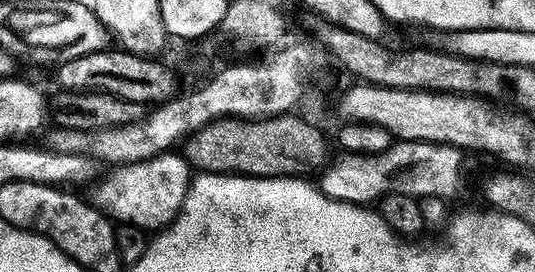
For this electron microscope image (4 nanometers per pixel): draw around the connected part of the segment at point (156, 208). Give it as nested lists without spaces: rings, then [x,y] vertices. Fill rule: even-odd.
[[[160,153],[151,159],[119,165],[108,171],[111,172],[107,176],[104,174],[95,187],[94,206],[112,220],[132,223],[151,233],[175,220],[193,178],[192,168],[179,153]]]

